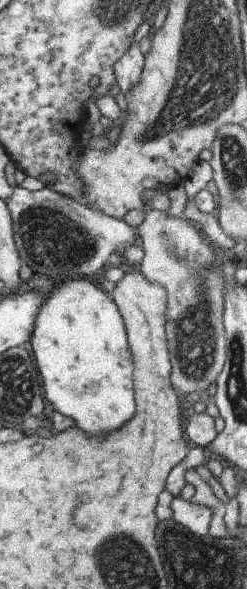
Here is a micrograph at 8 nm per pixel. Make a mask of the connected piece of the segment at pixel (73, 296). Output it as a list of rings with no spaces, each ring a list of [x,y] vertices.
[[[73,278],[46,293],[35,315],[28,341],[47,402],[53,410],[71,418],[77,428],[97,436],[119,428],[133,414],[132,360],[122,318],[106,291],[95,287],[95,280]]]

